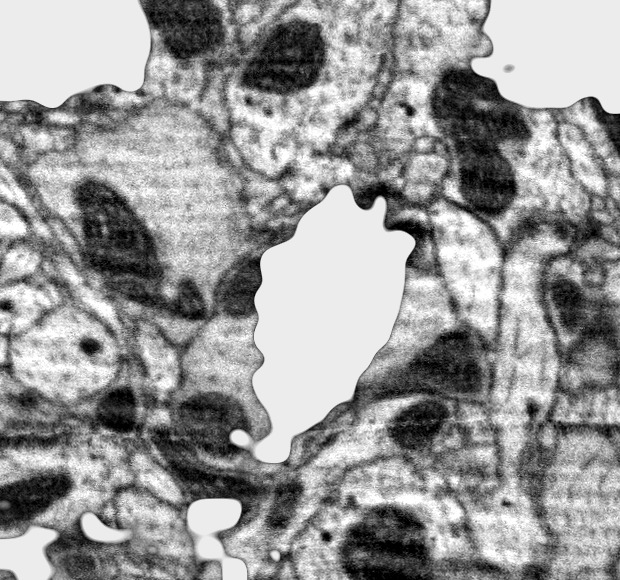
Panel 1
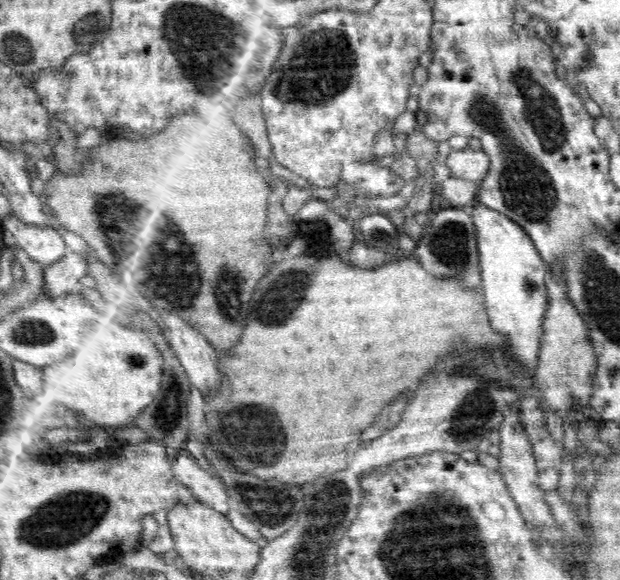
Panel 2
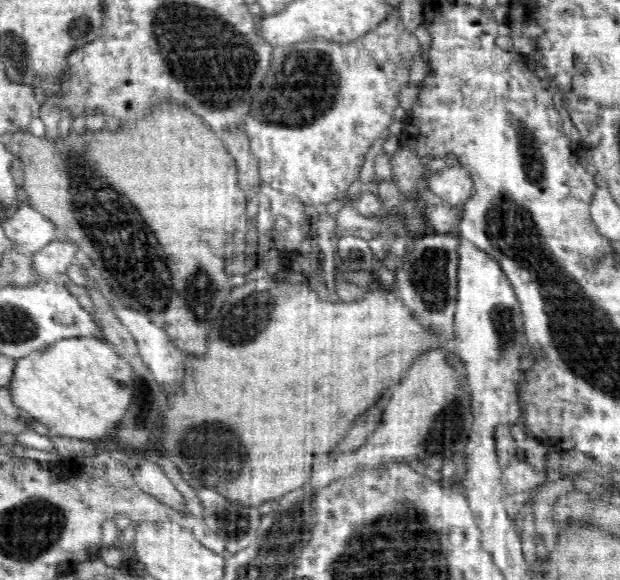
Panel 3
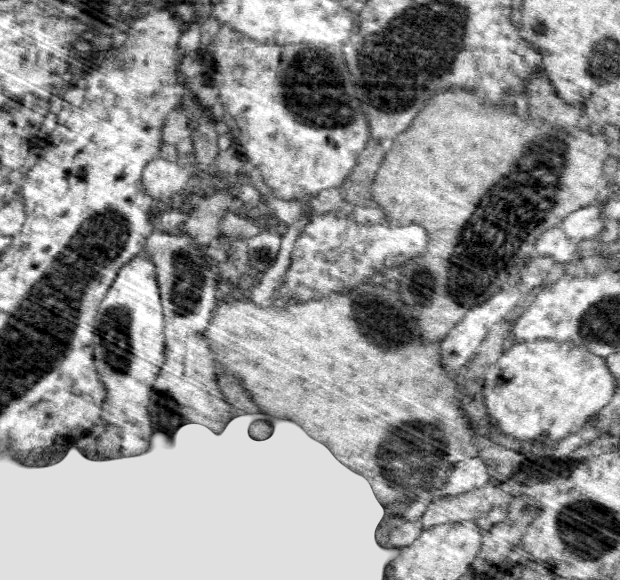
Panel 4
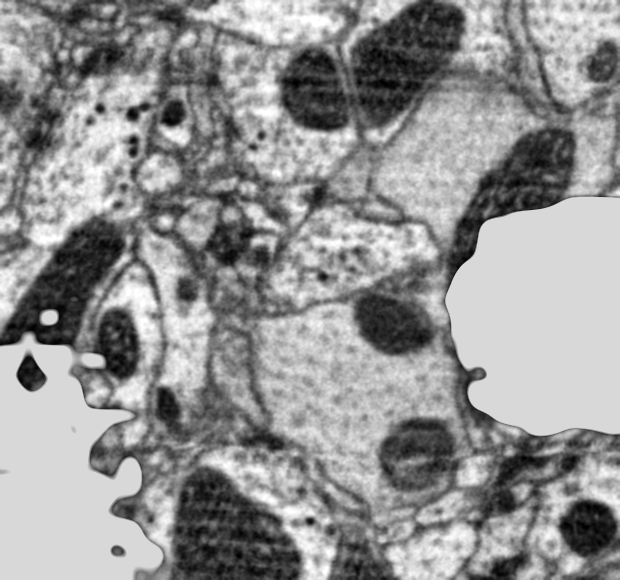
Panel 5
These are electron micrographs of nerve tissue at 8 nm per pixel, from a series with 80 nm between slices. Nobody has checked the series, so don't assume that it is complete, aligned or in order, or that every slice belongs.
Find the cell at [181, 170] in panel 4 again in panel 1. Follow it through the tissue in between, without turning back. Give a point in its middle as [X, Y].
[431, 167]

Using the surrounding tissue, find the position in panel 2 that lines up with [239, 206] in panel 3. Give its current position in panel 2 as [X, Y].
[262, 188]

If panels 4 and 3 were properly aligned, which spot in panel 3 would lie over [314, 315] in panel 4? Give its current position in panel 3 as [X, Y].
[305, 315]

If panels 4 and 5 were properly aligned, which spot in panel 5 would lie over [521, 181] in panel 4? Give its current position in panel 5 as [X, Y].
[521, 181]

